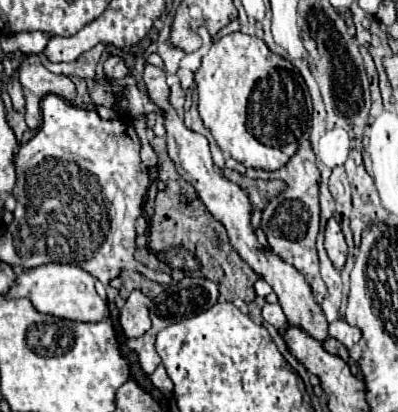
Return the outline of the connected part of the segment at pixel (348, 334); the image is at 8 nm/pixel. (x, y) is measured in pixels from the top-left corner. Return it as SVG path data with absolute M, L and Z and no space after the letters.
M338 319L338 321L330 323L330 337L338 339L342 345L346 345L348 349L352 349L360 341L362 331L358 327L348 325L344 319Z

